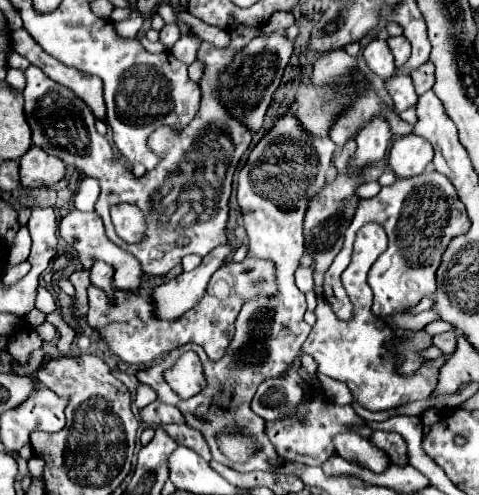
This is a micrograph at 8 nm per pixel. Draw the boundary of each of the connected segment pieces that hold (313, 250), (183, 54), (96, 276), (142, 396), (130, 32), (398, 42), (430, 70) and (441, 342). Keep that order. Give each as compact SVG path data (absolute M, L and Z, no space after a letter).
M353 138L347 140L347 144L341 148L341 152L333 160L333 164L339 170L337 180L333 184L327 184L323 188L323 192L319 196L315 196L315 200L311 200L311 204L307 208L305 240L307 240L307 254L311 254L311 258L313 258L315 286L323 286L323 274L327 272L327 268L331 266L331 262L335 260L335 256L339 254L339 250L343 246L343 234L347 230L347 224L351 222L351 212L355 212L355 204L359 202L359 198L355 196L355 188L361 182L377 180L379 174L383 174L381 164L373 164L371 172L367 172L367 176L347 176L347 160L351 158L351 152L355 152L355 140Z
M181 36L181 40L171 48L171 54L185 64L191 64L195 60L195 50L199 50L201 40L193 38L193 36Z
M97 264L91 268L91 282L107 294L109 304L115 304L115 288L111 280L113 280L113 272L109 264Z
M139 384L139 386L137 386L135 404L137 404L139 408L145 408L145 406L147 406L147 404L151 404L155 398L157 398L157 394L155 394L151 388L147 388L147 386L143 386L143 384Z
M133 10L129 20L115 22L113 26L115 26L115 32L117 32L121 38L135 38L135 36L137 36L137 32L141 30L141 26L143 26L143 18Z
M405 36L389 38L389 40L387 40L387 44L389 44L389 50L391 50L393 58L395 58L395 68L399 70L399 68L407 62L407 58L411 56L411 44L407 42L407 38L405 38Z
M431 60L425 62L425 64L421 64L419 68L415 68L411 72L411 78L413 78L413 84L415 84L417 92L431 90L433 84L435 84L435 66L431 64Z
M443 332L443 334L437 334L437 336L433 336L433 344L439 348L439 350L443 350L443 352L447 352L447 354L453 354L453 350L455 350L455 344L457 344L457 340L455 340L455 332Z

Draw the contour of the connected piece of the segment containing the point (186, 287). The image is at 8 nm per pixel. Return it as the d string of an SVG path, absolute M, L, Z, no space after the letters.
M219 246L211 250L203 258L203 262L191 270L183 272L173 280L167 280L165 284L153 288L151 300L153 300L153 316L157 320L177 320L181 318L187 310L195 308L195 304L201 300L201 296L207 290L209 278L213 272L227 260L231 254L231 246Z

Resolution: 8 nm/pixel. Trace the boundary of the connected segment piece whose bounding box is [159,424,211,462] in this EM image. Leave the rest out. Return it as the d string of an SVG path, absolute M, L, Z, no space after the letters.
M161 424L159 428L167 430L171 434L171 438L175 438L177 444L191 448L193 452L197 452L207 462L211 460L211 450L209 450L209 446L207 446L207 442L205 442L205 438L203 438L203 434L199 430L195 430L195 428L187 426L187 424L169 424L169 426Z

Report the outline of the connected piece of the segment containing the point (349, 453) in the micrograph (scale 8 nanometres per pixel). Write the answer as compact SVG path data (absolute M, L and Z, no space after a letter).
M355 432L335 436L335 450L347 462L359 464L361 468L367 468L375 474L381 474L391 466L391 458L387 456L387 452Z

